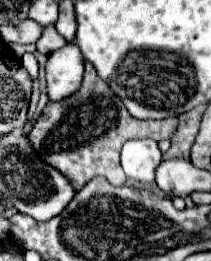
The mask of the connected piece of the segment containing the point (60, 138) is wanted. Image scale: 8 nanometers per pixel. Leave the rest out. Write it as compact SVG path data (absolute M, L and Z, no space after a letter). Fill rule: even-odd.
M85 61L85 79L81 89L57 103L47 103L41 117L35 121L29 141L43 163L63 173L75 191L79 191L93 177L105 177L111 185L125 185L125 173L119 165L119 151L129 139L171 139L177 131L179 119L169 117L161 121L139 121L129 115L121 99L99 79L95 67Z

